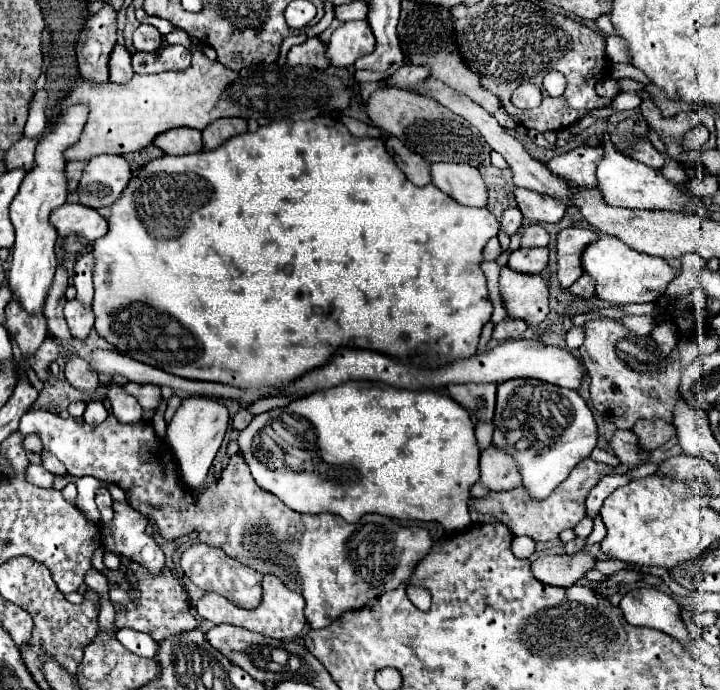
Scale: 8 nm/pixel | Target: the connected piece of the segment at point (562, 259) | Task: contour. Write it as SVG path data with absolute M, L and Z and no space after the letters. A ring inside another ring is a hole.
M564 228L558 234L558 280L562 288L570 288L584 270L580 268L580 256L584 248L598 240L598 232L586 228Z

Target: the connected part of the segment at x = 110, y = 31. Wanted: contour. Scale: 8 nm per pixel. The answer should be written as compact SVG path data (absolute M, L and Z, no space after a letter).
M106 4L98 14L88 18L82 40L76 46L76 58L82 80L108 82L108 54L116 46L116 10Z

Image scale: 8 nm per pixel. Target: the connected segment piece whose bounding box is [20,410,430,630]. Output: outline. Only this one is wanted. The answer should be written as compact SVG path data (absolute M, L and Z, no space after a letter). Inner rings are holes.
M32 410L20 420L20 436L38 434L48 452L58 456L58 460L66 466L66 470L76 477L94 476L104 482L112 482L124 490L130 506L140 514L148 516L164 540L176 540L180 536L198 534L198 540L222 548L228 556L238 558L244 566L254 568L260 574L276 574L290 590L298 592L306 600L306 622L310 628L326 628L346 610L362 608L370 600L382 596L388 590L398 588L404 580L408 580L414 572L414 566L428 554L430 550L430 534L418 526L398 526L392 518L382 514L366 514L358 522L346 522L336 514L298 514L292 512L278 496L260 490L254 484L248 464L242 452L236 452L228 466L224 468L218 482L200 492L200 496L188 496L188 488L180 484L176 460L172 456L172 448L154 434L150 422L144 424L120 424L112 412L102 424L86 424L74 418L60 418L54 412Z

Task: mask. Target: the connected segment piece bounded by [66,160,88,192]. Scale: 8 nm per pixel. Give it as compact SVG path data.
M76 160L76 162L68 162L68 170L66 170L66 178L68 178L68 190L70 192L74 192L76 188L78 188L78 184L80 184L80 176L82 176L82 172L84 172L84 168L86 168L86 162L88 160Z

